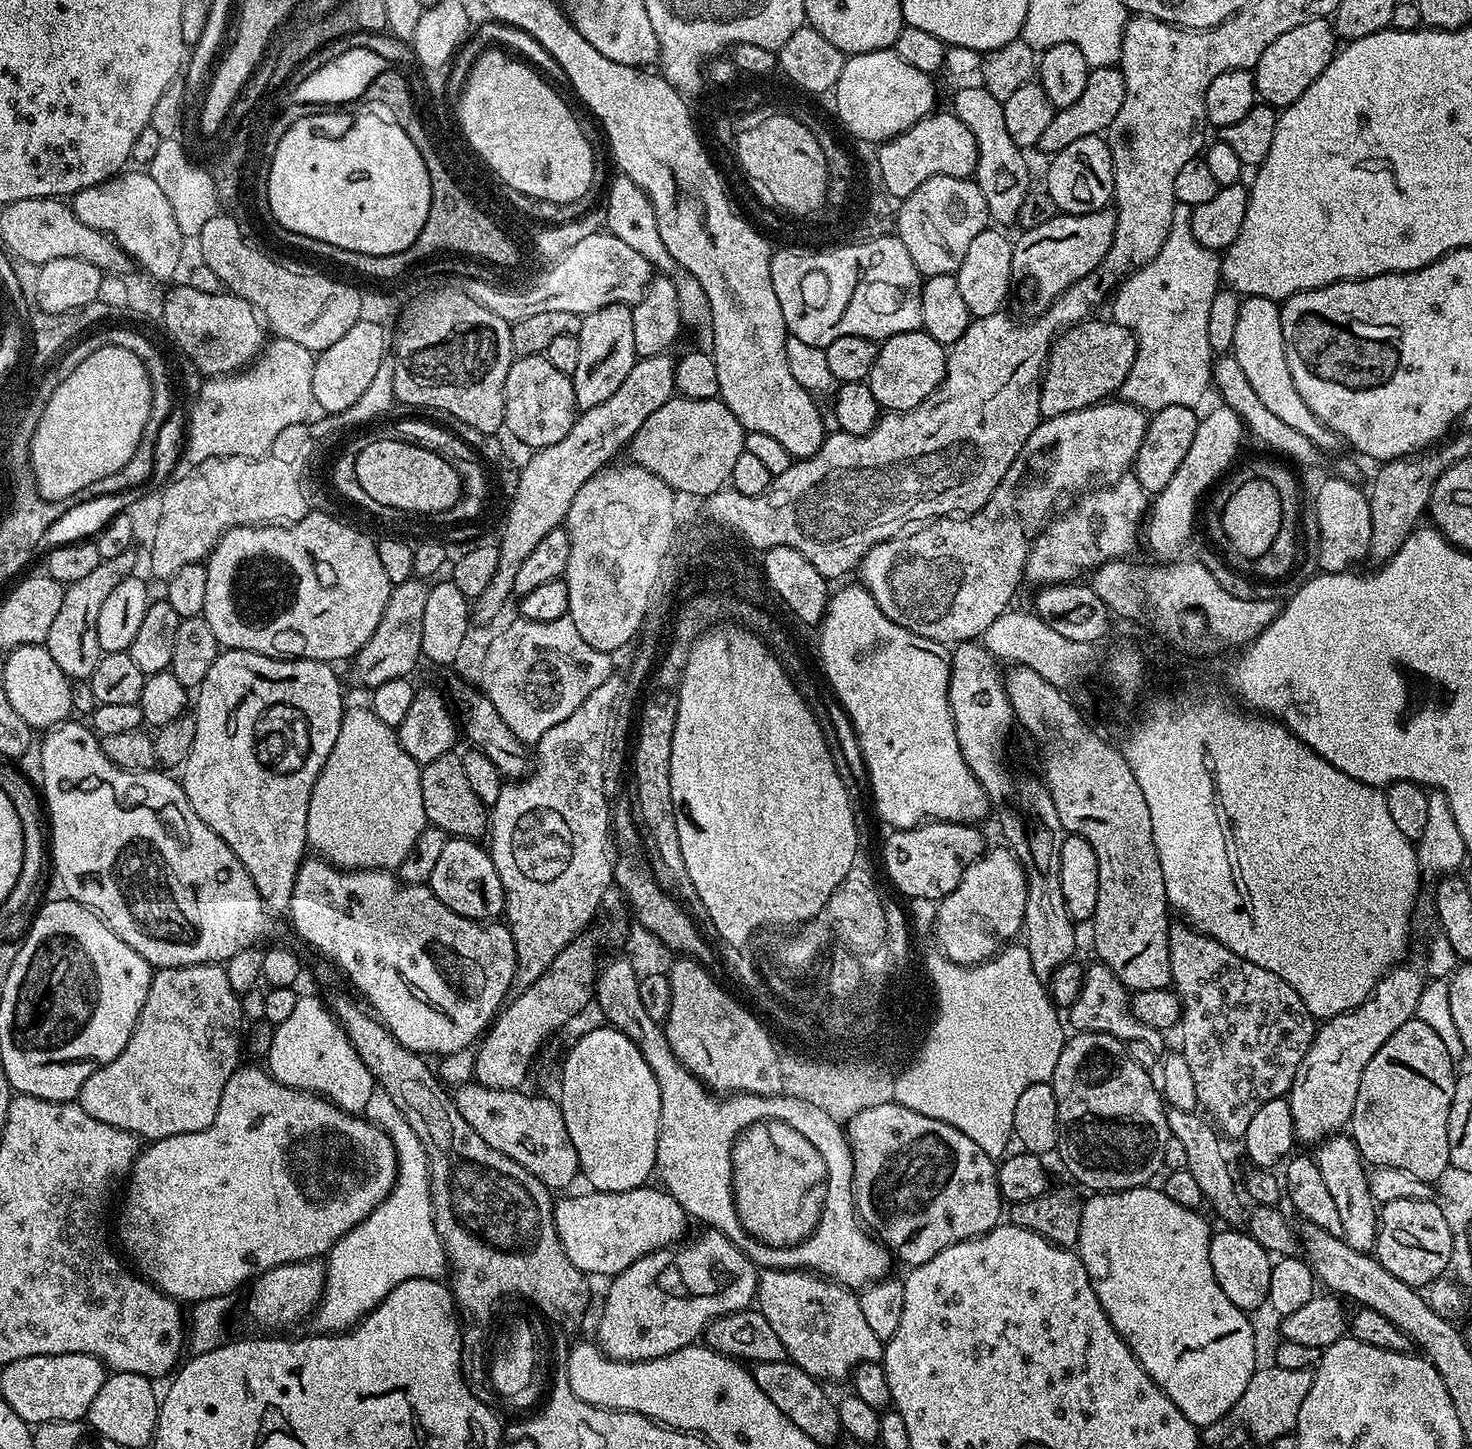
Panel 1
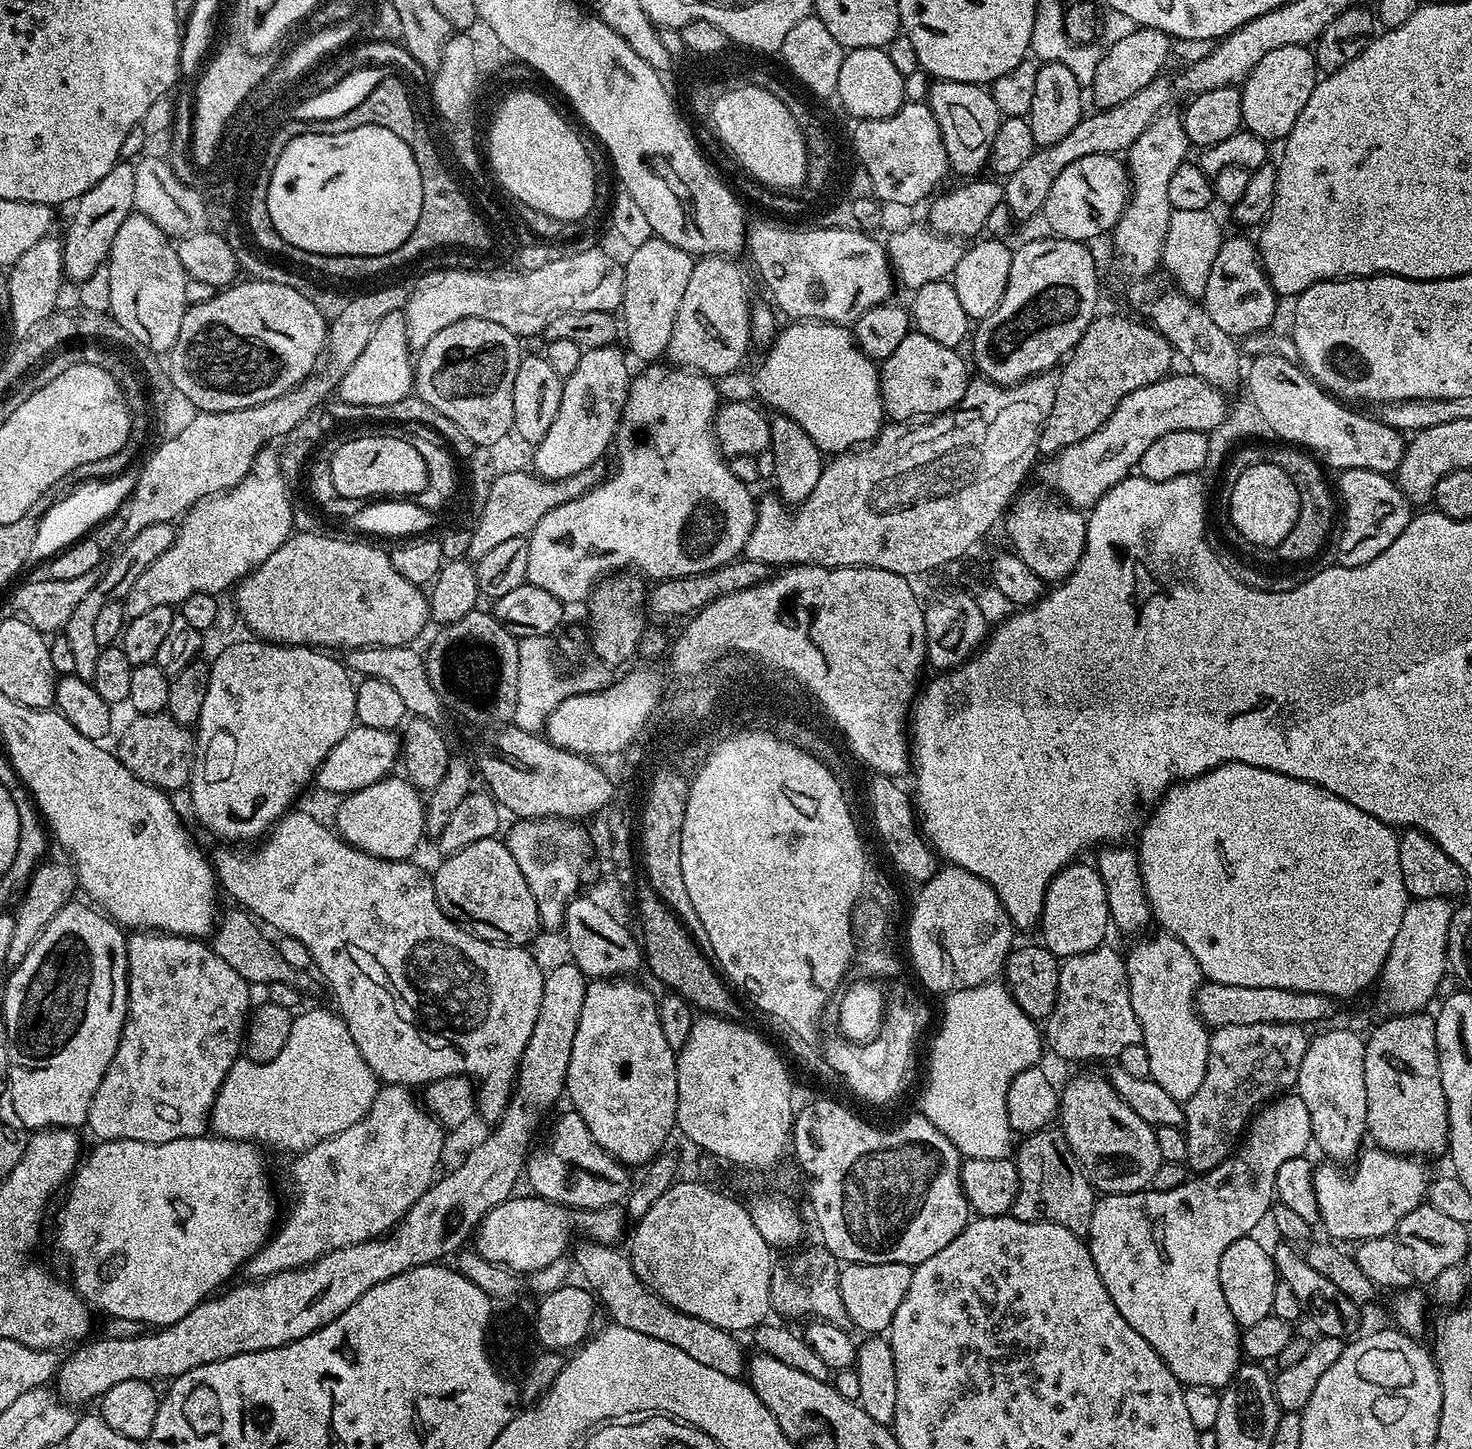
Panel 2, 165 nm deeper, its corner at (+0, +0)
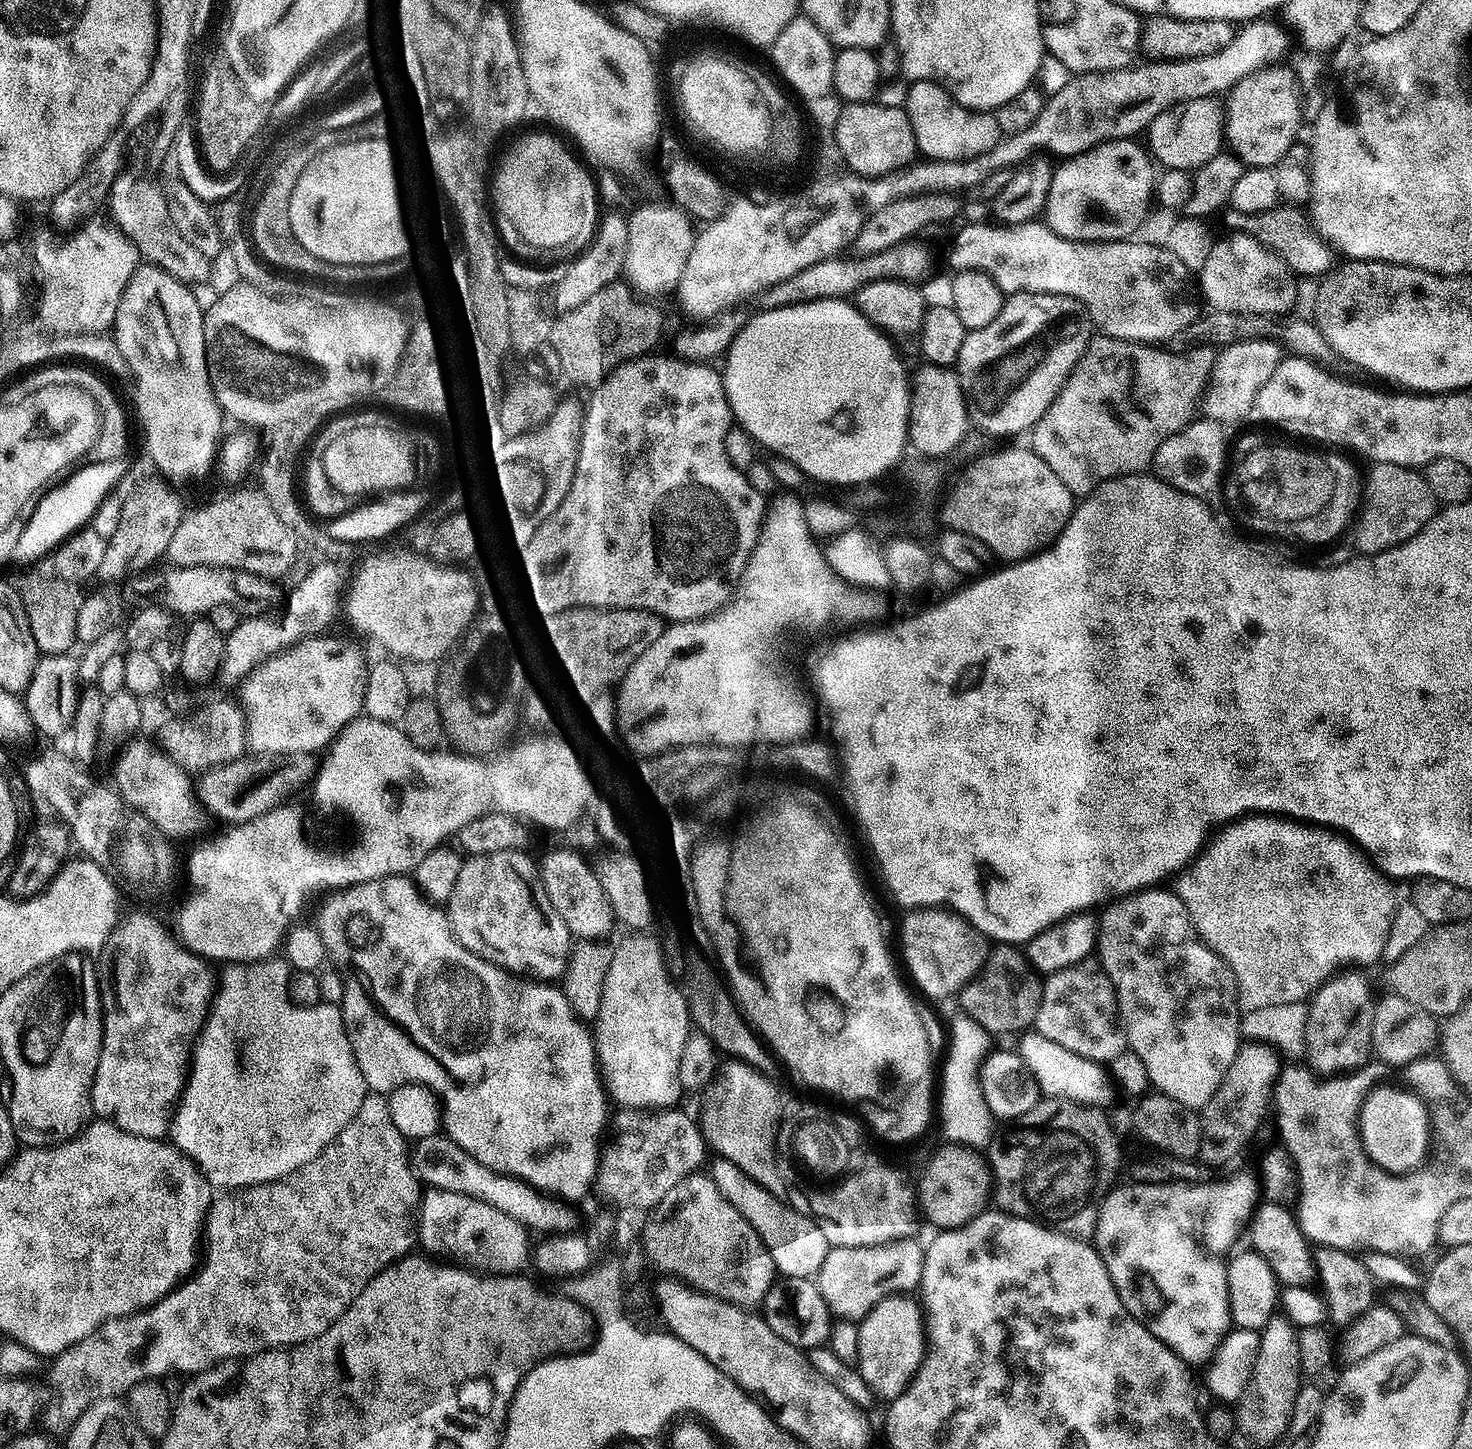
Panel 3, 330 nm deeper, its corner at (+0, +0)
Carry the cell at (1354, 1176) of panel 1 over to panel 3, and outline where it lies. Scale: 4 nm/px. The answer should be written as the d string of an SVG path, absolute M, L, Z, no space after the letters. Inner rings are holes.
M1348 970L1343 974L1337 974L1312 993L1302 1051L1303 1058L1308 1059L1306 1064L1309 1069L1356 1070L1354 1068L1364 1059L1369 1059L1374 998L1368 990L1367 978L1360 972L1363 971Z

